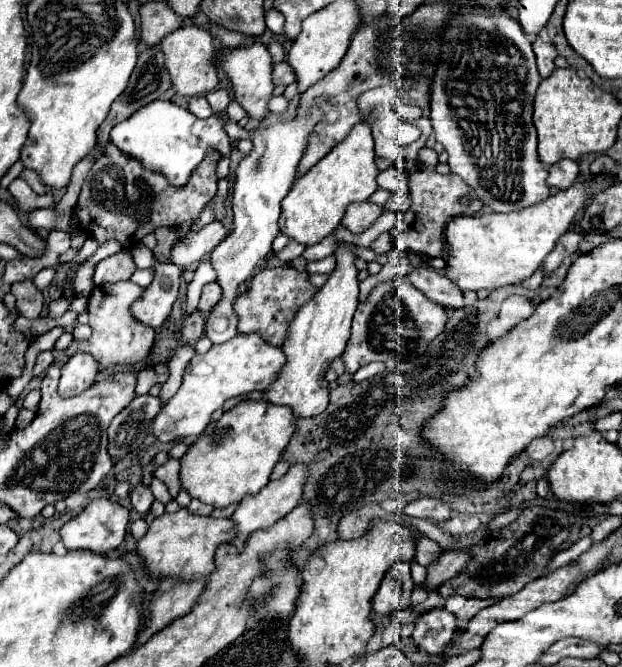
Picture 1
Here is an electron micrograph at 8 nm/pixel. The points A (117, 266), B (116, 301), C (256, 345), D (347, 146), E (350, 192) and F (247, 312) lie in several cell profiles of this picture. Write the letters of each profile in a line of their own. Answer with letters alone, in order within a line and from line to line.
A
B
C
D E
F

